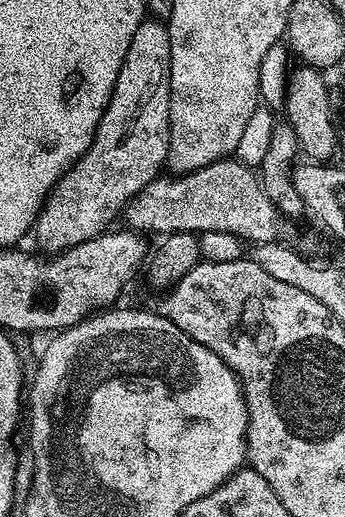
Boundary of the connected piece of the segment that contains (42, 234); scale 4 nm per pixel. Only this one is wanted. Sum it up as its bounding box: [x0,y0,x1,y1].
[33,17,171,253]

